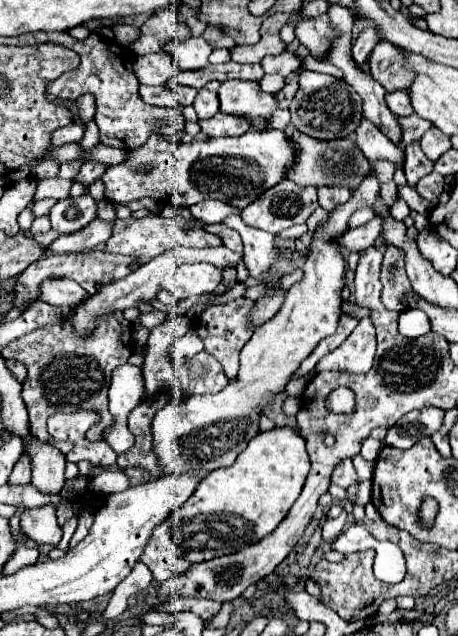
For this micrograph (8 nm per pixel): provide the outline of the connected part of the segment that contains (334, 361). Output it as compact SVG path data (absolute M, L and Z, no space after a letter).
M365 317L353 329L353 333L329 355L325 355L315 373L335 371L335 373L367 373L373 365L375 355L375 331L371 319Z

